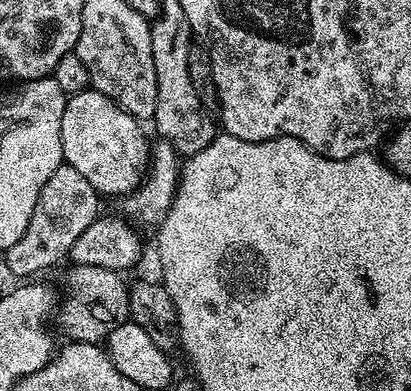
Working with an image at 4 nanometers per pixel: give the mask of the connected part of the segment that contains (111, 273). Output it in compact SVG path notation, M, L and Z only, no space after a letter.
M73 264L68 273L68 294L63 294L55 314L55 324L60 324L60 329L65 333L68 341L85 341L91 345L100 345L107 342L108 337L119 325L129 320L128 290L129 282L124 282L121 274L112 269L98 266L82 266Z

